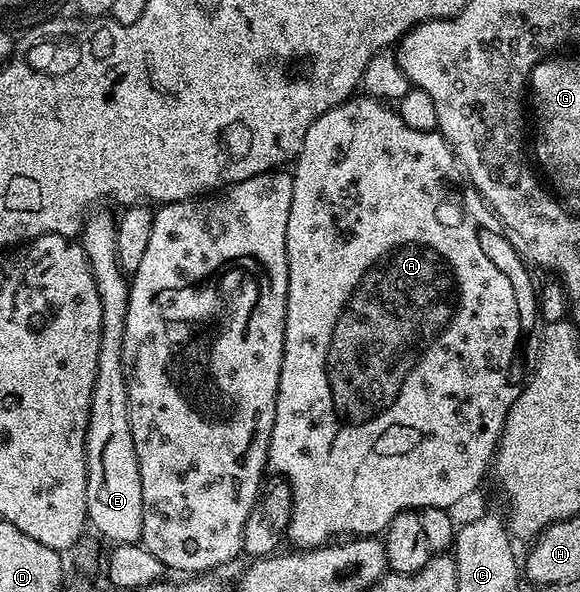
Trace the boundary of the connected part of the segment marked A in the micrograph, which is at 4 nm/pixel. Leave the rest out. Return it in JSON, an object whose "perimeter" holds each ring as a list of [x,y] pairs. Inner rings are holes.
{"perimeter":[[[355,95],[355,96],[353,96],[353,97],[351,97],[351,98],[350,98],[350,100],[348,100],[348,101],[346,101],[346,102],[344,102],[344,103],[343,103],[343,104],[342,104],[342,105],[337,105],[337,106],[336,106],[336,107],[332,107],[332,111],[328,111],[328,112],[327,112],[327,113],[325,113],[325,114],[324,114],[324,115],[320,115],[320,119],[316,119],[316,123],[312,123],[312,127],[308,127],[308,135],[304,135],[304,143],[303,143],[303,144],[302,144],[302,149],[301,149],[301,151],[299,151],[299,152],[298,152],[298,155],[297,155],[297,158],[296,158],[296,160],[295,160],[295,161],[294,161],[294,162],[293,162],[293,165],[292,165],[292,176],[293,176],[293,178],[294,178],[294,186],[293,186],[293,187],[292,187],[292,207],[291,207],[291,208],[290,208],[290,214],[289,214],[289,215],[288,215],[288,231],[287,231],[287,232],[286,232],[286,254],[287,254],[287,255],[288,255],[288,295],[287,295],[287,296],[286,296],[286,330],[285,330],[285,331],[284,331],[284,359],[283,359],[283,360],[282,360],[282,366],[281,366],[281,367],[280,367],[280,387],[279,387],[279,388],[278,388],[278,398],[277,398],[277,399],[276,399],[276,419],[275,419],[275,420],[274,420],[274,422],[273,422],[273,423],[272,423],[272,439],[271,439],[271,440],[270,440],[270,446],[269,446],[269,447],[268,447],[268,459],[267,459],[267,460],[266,460],[266,467],[267,467],[267,470],[269,470],[269,472],[270,472],[270,473],[271,473],[271,474],[272,474],[272,473],[273,473],[273,472],[274,472],[274,473],[278,473],[278,474],[274,474],[274,475],[277,475],[277,476],[278,476],[278,477],[279,477],[279,478],[282,478],[282,479],[285,479],[285,480],[286,480],[286,481],[287,481],[287,482],[289,482],[289,484],[290,484],[290,489],[291,489],[291,497],[292,497],[292,511],[291,511],[291,521],[290,521],[290,525],[289,525],[289,526],[288,526],[288,527],[287,527],[287,531],[286,531],[286,534],[285,534],[285,536],[286,536],[286,537],[287,537],[287,538],[288,538],[288,541],[291,541],[291,543],[292,543],[292,544],[294,544],[294,545],[291,545],[291,546],[293,546],[293,548],[294,548],[294,549],[295,549],[295,550],[298,550],[298,551],[309,551],[309,550],[312,550],[312,549],[316,549],[316,548],[319,548],[319,547],[321,547],[321,546],[323,546],[323,545],[325,545],[325,544],[327,544],[327,542],[329,542],[329,541],[330,541],[330,540],[331,540],[331,539],[338,539],[338,538],[341,538],[341,537],[342,537],[342,536],[343,536],[343,535],[378,535],[378,534],[381,534],[381,533],[382,533],[382,532],[383,532],[383,531],[385,531],[385,529],[386,529],[386,528],[388,528],[388,527],[389,527],[389,526],[390,526],[390,524],[391,524],[391,523],[392,523],[392,519],[393,519],[393,518],[394,518],[394,517],[395,517],[395,516],[396,516],[396,515],[400,515],[400,514],[401,514],[401,513],[405,513],[405,512],[407,512],[407,511],[421,511],[421,510],[424,510],[424,509],[445,509],[445,510],[449,510],[449,509],[450,509],[450,508],[451,508],[451,506],[450,506],[450,505],[454,505],[454,504],[456,504],[456,503],[457,503],[457,501],[462,501],[462,500],[464,500],[464,499],[465,499],[465,497],[466,497],[466,496],[468,496],[468,495],[469,495],[469,493],[474,493],[474,492],[476,492],[476,491],[477,491],[477,489],[478,489],[478,484],[480,484],[480,483],[481,483],[481,481],[482,481],[482,480],[484,480],[484,479],[485,479],[485,477],[486,477],[486,473],[487,473],[487,477],[488,477],[488,470],[489,470],[489,469],[490,469],[490,468],[491,468],[491,465],[492,465],[492,462],[493,462],[493,461],[494,461],[494,460],[495,460],[495,457],[496,457],[496,454],[497,454],[497,452],[498,452],[498,442],[499,442],[499,441],[501,441],[501,440],[502,440],[502,432],[503,432],[503,431],[504,431],[504,423],[505,423],[505,422],[506,422],[506,420],[507,420],[507,419],[508,419],[508,411],[512,411],[512,403],[516,403],[516,399],[517,399],[517,398],[518,398],[518,396],[519,396],[519,395],[520,395],[520,391],[521,391],[521,390],[522,390],[522,387],[523,387],[523,385],[525,385],[525,384],[526,384],[526,382],[527,382],[527,380],[528,380],[528,362],[529,362],[529,361],[530,361],[530,360],[531,360],[531,357],[532,357],[532,354],[533,354],[533,353],[534,353],[534,352],[535,352],[535,349],[536,349],[536,334],[537,334],[537,333],[538,333],[538,332],[539,332],[539,329],[540,329],[540,321],[539,321],[539,325],[538,325],[538,301],[537,301],[537,299],[536,299],[536,298],[534,298],[534,281],[533,281],[533,279],[532,279],[532,278],[530,278],[530,273],[529,273],[529,271],[530,271],[530,272],[531,272],[531,270],[530,270],[530,269],[529,269],[529,268],[528,268],[528,265],[527,265],[527,262],[526,262],[526,261],[525,261],[525,260],[524,260],[524,258],[523,258],[523,256],[522,256],[522,254],[521,254],[521,253],[519,253],[519,252],[518,252],[518,250],[517,250],[517,249],[515,249],[515,248],[514,248],[514,245],[513,245],[513,244],[512,244],[512,242],[510,242],[510,239],[509,239],[509,236],[507,236],[507,234],[506,234],[506,233],[505,233],[505,232],[502,232],[502,231],[499,231],[499,230],[498,230],[498,228],[499,228],[499,225],[500,225],[500,222],[499,222],[499,219],[498,219],[498,217],[497,217],[497,216],[496,216],[496,214],[495,214],[495,213],[494,213],[494,212],[493,212],[493,211],[492,211],[492,210],[490,210],[490,206],[489,206],[489,205],[487,205],[487,203],[486,203],[486,200],[484,200],[484,198],[483,198],[483,197],[482,197],[482,196],[481,196],[481,195],[480,195],[480,194],[479,194],[479,193],[478,193],[478,192],[477,192],[477,191],[475,191],[475,190],[474,190],[474,187],[473,187],[473,185],[471,185],[471,184],[470,184],[470,182],[469,182],[469,180],[467,180],[467,178],[466,178],[466,177],[465,177],[465,176],[464,176],[464,173],[463,173],[463,170],[462,170],[462,169],[461,169],[461,168],[460,168],[460,166],[459,166],[459,164],[458,164],[458,159],[457,159],[457,157],[455,157],[455,155],[454,155],[454,150],[453,150],[453,149],[451,149],[451,148],[450,148],[450,145],[449,145],[449,143],[447,143],[447,142],[446,142],[446,139],[445,139],[445,137],[443,137],[443,136],[442,136],[442,134],[441,134],[441,133],[439,133],[439,132],[437,132],[437,131],[431,131],[431,133],[429,133],[429,131],[428,131],[428,130],[426,130],[426,129],[413,129],[413,127],[412,127],[412,126],[410,126],[410,125],[409,125],[409,123],[408,123],[408,122],[406,122],[406,121],[405,121],[405,119],[404,119],[404,118],[402,118],[402,117],[401,117],[401,115],[400,115],[400,114],[398,114],[398,113],[397,113],[397,111],[396,111],[396,110],[394,110],[394,109],[397,109],[397,108],[394,108],[394,107],[391,107],[391,106],[390,106],[390,105],[389,105],[389,104],[387,104],[387,102],[384,102],[384,101],[381,101],[381,100],[379,100],[379,99],[378,99],[378,98],[376,98],[376,97],[372,97],[372,96],[369,96],[369,95]]]}

